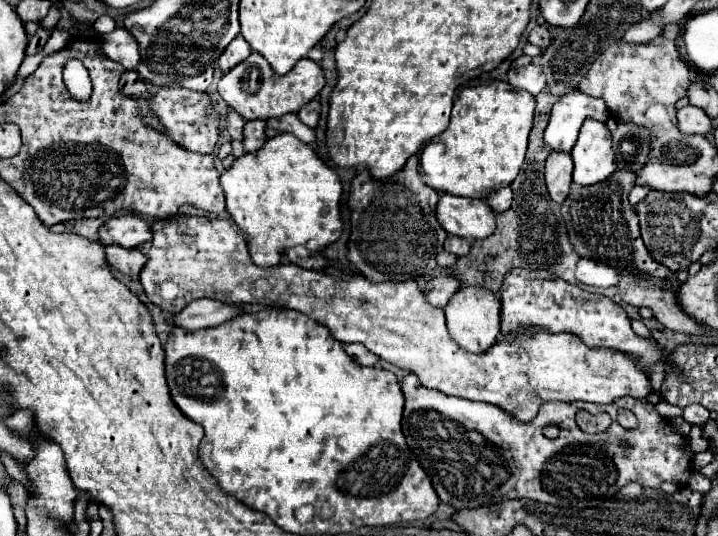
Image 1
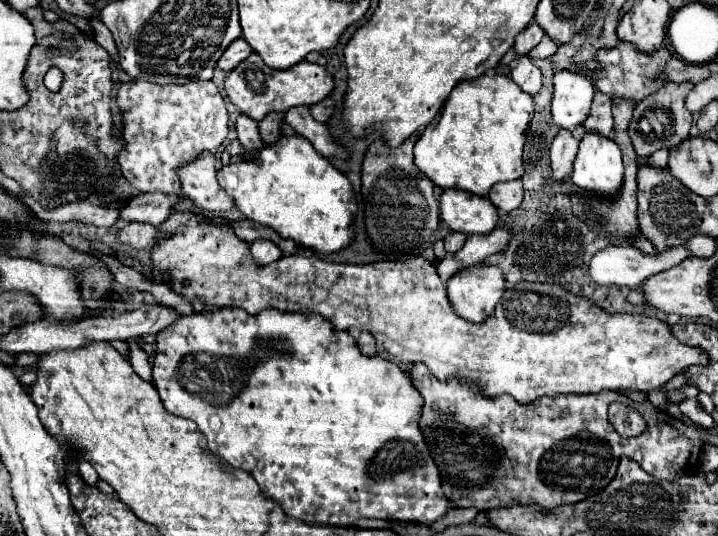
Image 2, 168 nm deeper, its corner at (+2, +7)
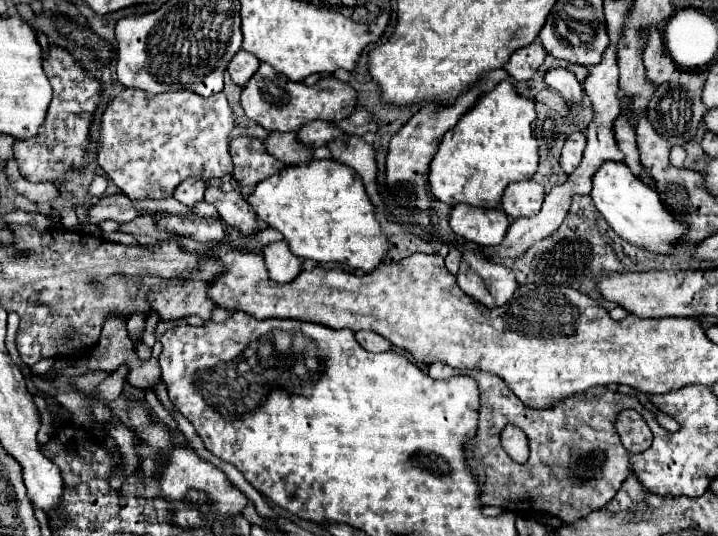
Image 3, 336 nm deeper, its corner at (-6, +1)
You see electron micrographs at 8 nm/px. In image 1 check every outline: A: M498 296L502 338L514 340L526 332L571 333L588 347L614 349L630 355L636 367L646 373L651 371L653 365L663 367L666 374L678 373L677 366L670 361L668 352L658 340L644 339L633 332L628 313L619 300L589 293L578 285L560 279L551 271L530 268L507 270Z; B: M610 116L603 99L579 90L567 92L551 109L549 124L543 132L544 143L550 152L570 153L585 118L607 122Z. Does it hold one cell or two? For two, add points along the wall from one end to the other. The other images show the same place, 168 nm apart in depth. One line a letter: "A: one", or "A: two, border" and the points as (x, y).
A: one
B: one

